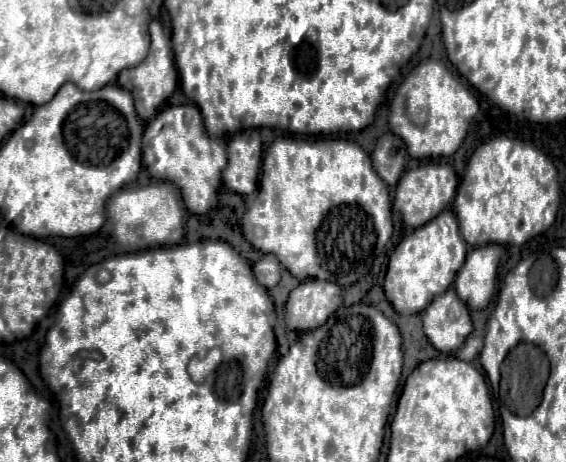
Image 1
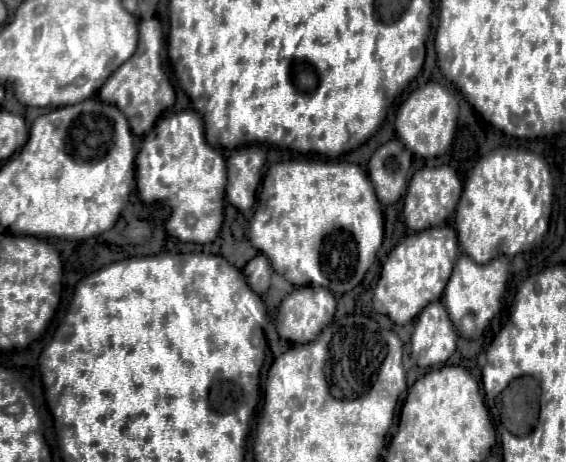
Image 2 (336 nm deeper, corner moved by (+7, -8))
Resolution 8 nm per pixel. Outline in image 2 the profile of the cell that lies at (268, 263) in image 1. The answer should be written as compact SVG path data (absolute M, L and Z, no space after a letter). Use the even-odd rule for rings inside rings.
M258 254L254 256L246 268L244 268L244 274L248 278L248 284L254 292L258 294L264 294L270 286L270 276L272 276L272 268L270 268L270 262L264 254Z

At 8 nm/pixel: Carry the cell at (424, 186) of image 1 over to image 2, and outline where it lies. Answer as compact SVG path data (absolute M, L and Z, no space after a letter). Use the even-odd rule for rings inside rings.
M440 166L440 168L422 168L418 172L414 172L408 190L406 190L406 198L404 198L404 222L410 230L420 232L432 226L442 226L446 222L446 218L454 212L458 198L462 192L462 182L458 180L456 172L450 166Z

